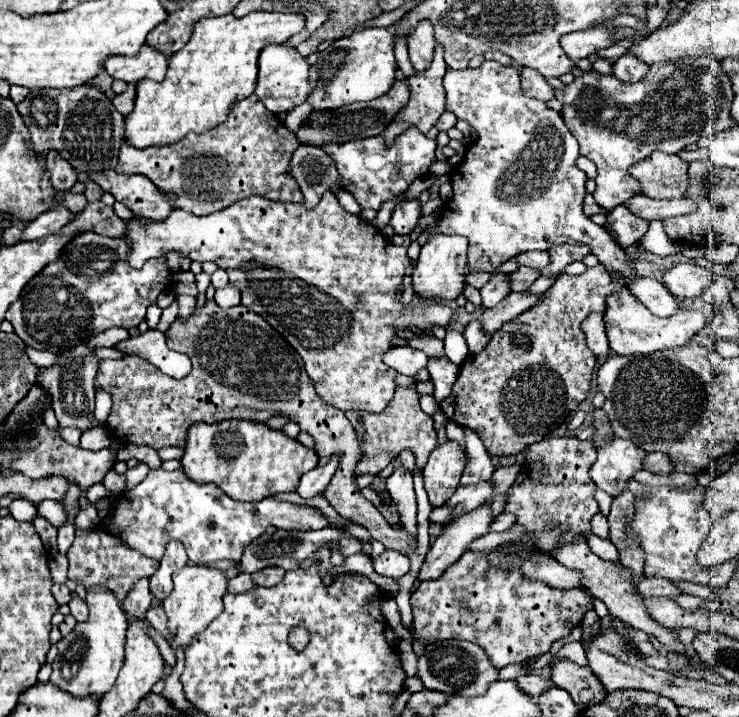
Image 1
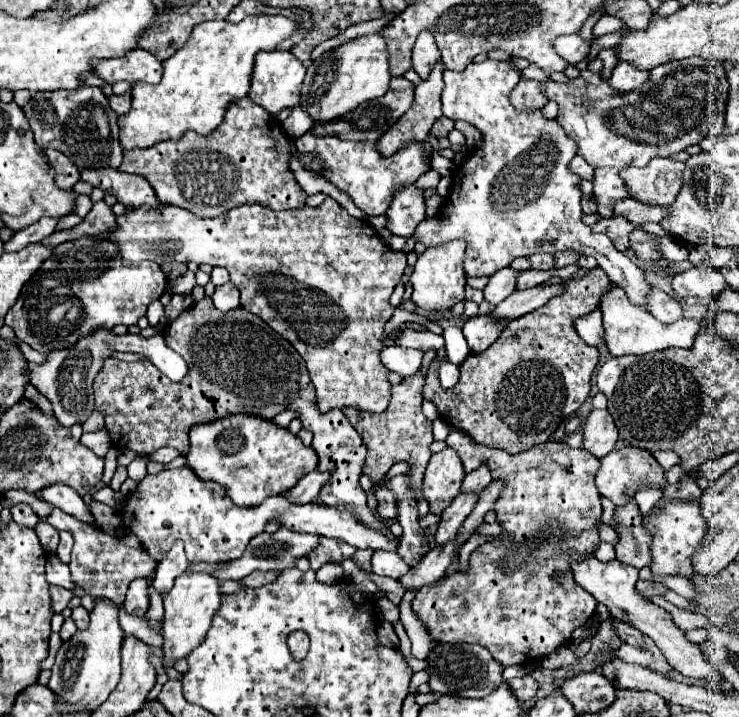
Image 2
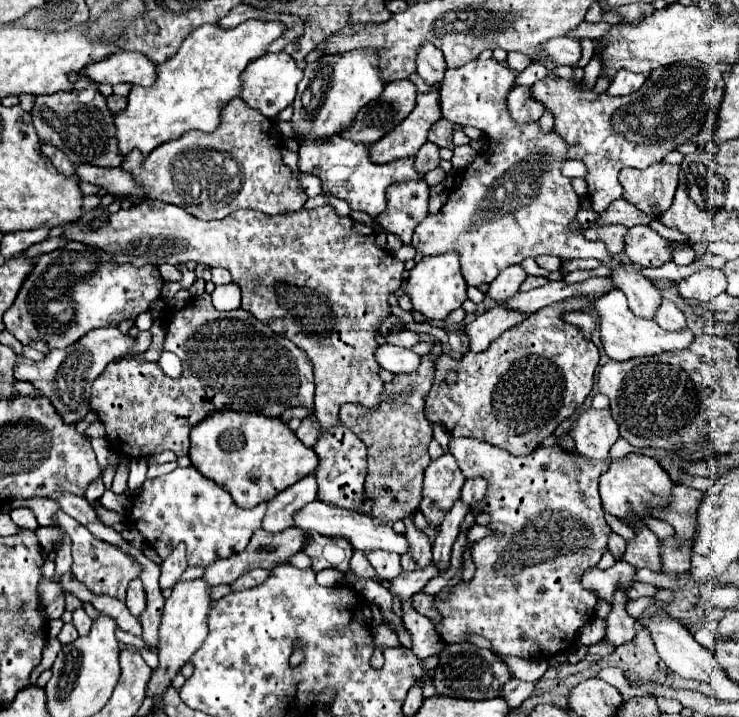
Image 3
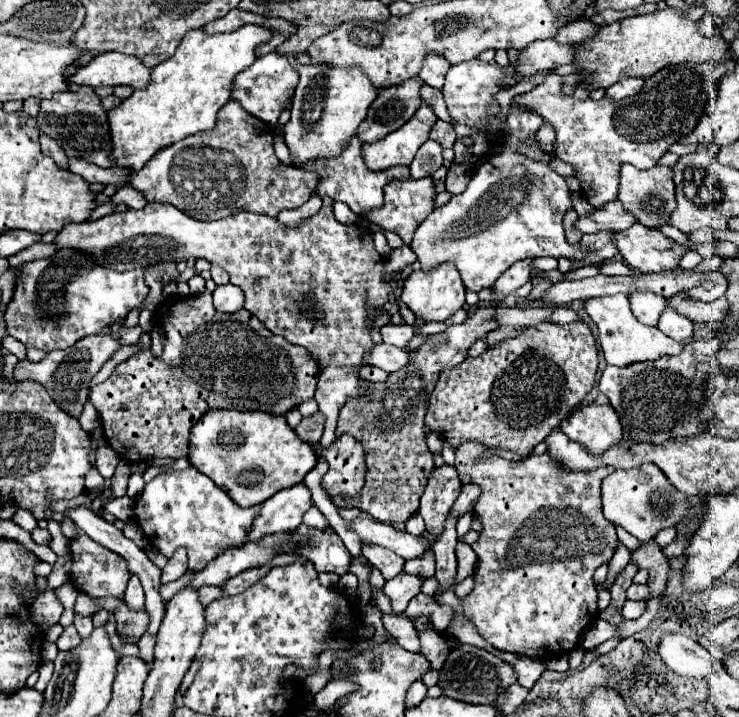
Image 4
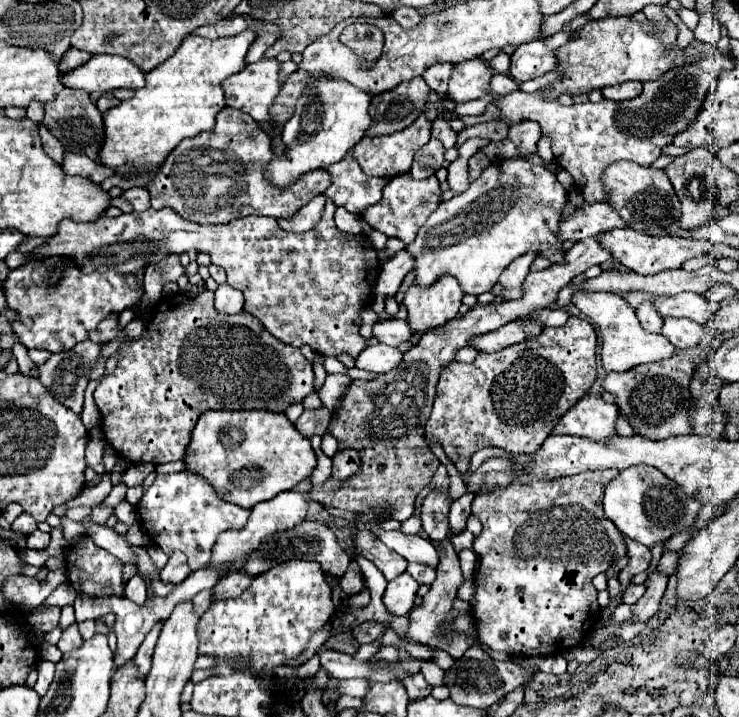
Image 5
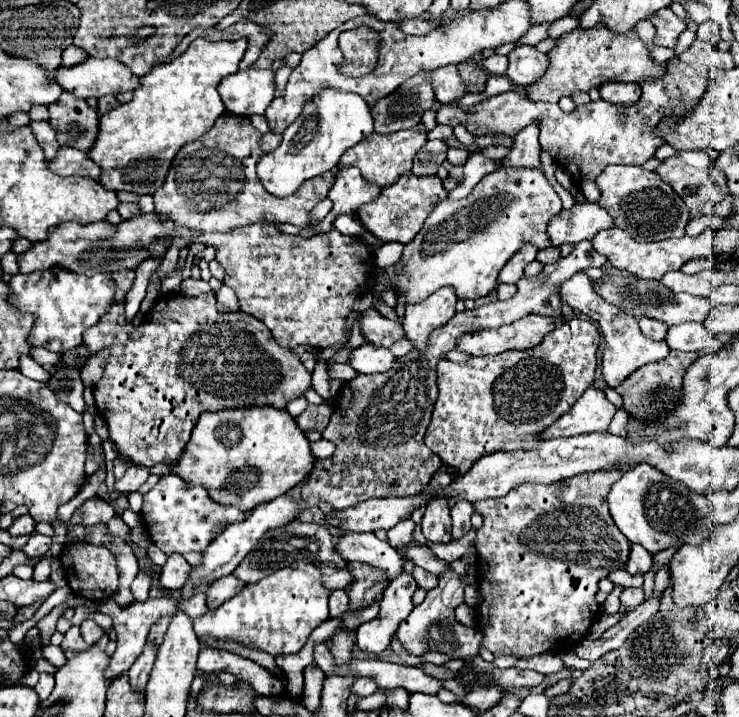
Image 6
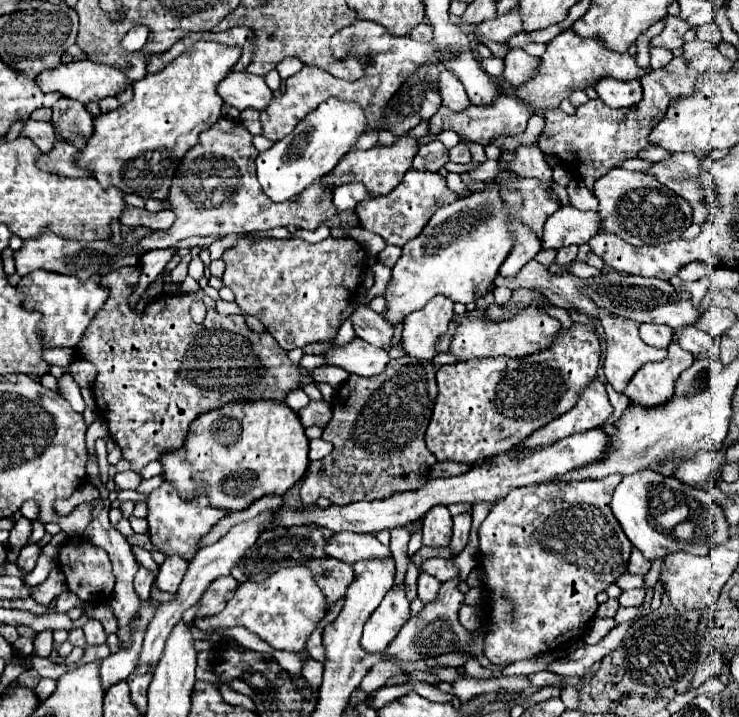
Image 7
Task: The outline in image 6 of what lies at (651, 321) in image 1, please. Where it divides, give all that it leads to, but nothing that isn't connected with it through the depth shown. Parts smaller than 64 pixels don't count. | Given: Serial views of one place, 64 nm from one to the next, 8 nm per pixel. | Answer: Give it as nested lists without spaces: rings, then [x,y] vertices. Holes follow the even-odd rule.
[[[578,272],[576,276],[572,276],[572,280],[564,282],[564,288],[560,290],[560,296],[574,310],[578,310],[580,314],[584,314],[594,324],[600,326],[602,336],[604,336],[602,374],[604,374],[604,380],[608,382],[608,386],[620,384],[620,380],[630,376],[636,368],[640,368],[644,364],[650,364],[650,362],[664,360],[670,354],[670,348],[668,348],[666,340],[652,340],[652,338],[644,336],[642,330],[638,328],[638,320],[632,314],[626,314],[620,306],[610,304],[600,294],[596,294],[594,288],[592,288],[592,280],[586,276],[586,272]]]

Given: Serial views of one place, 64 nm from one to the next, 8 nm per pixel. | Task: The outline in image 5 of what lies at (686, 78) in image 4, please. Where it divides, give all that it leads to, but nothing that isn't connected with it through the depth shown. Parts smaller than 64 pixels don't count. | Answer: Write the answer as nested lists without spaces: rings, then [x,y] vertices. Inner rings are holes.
[[[684,64],[664,72],[660,80],[644,82],[642,94],[624,102],[604,98],[598,104],[586,102],[562,106],[556,98],[548,98],[552,84],[532,94],[516,90],[504,98],[496,98],[494,102],[502,110],[500,118],[504,118],[508,124],[510,120],[524,118],[538,120],[542,134],[552,136],[554,160],[572,174],[586,202],[594,204],[608,200],[608,192],[602,182],[604,170],[618,160],[630,160],[640,166],[650,166],[662,154],[664,146],[672,144],[674,136],[696,120],[704,106],[704,100],[714,92],[716,80],[716,72],[708,72],[698,64]]]

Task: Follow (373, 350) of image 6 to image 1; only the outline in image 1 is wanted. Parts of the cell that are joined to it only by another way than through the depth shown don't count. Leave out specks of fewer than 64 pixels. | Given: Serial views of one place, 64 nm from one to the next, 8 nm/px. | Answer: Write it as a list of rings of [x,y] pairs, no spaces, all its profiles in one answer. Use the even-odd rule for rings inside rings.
[[[394,346],[384,354],[384,362],[400,374],[416,376],[422,368],[428,366],[428,356],[422,350],[412,346]]]

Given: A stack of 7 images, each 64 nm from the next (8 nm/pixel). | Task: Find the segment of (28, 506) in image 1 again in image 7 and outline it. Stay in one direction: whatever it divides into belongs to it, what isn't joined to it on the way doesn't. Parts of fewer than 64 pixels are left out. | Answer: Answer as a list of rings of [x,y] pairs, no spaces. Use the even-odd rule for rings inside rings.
[[[18,518],[14,528],[10,530],[10,544],[8,544],[8,560],[14,562],[18,558],[18,552],[24,544],[28,544],[28,538],[32,534],[32,520]]]

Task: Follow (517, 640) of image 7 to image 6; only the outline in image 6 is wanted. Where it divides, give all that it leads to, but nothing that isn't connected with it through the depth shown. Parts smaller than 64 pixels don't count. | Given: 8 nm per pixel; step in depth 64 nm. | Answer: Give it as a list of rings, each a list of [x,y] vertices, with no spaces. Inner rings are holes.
[[[596,470],[552,484],[528,482],[512,488],[502,498],[488,498],[474,504],[474,510],[484,518],[474,542],[480,572],[478,628],[484,636],[482,646],[494,656],[510,654],[530,658],[544,652],[566,652],[588,634],[600,614],[596,602],[598,580],[616,568],[624,568],[630,554],[630,542],[624,540],[616,524],[612,524],[606,504],[608,488],[620,476],[620,470]]]

